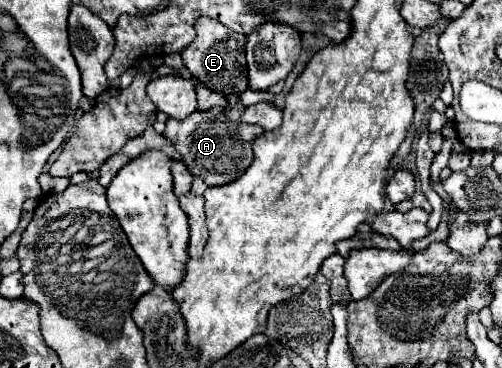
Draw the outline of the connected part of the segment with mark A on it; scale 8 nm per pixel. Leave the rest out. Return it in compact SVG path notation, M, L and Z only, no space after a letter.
M240 93L228 97L228 107L212 107L208 111L194 111L190 117L178 121L168 119L164 137L176 147L182 155L182 163L188 167L192 177L202 179L208 187L228 185L236 181L252 163L252 143L258 139L264 129L260 125L244 125L242 123L244 105L240 103Z

